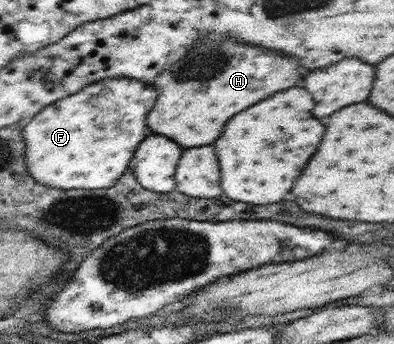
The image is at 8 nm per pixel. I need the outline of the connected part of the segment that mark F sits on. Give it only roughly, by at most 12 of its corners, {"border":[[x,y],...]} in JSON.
{"border":[[107,79],[23,123],[26,169],[106,189],[146,137],[157,95]]}

